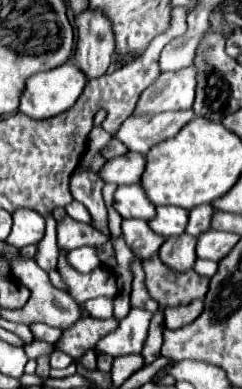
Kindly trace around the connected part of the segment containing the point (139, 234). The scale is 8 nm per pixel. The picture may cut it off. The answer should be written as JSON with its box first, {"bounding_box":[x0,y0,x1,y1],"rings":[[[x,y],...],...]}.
{"bounding_box":[123,218,165,258],"rings":[[[129,218],[123,220],[123,236],[127,246],[133,250],[133,254],[137,254],[139,258],[147,258],[147,256],[155,256],[161,248],[161,244],[165,242],[163,236],[155,234],[149,228],[147,220],[139,220],[139,218]]]}

